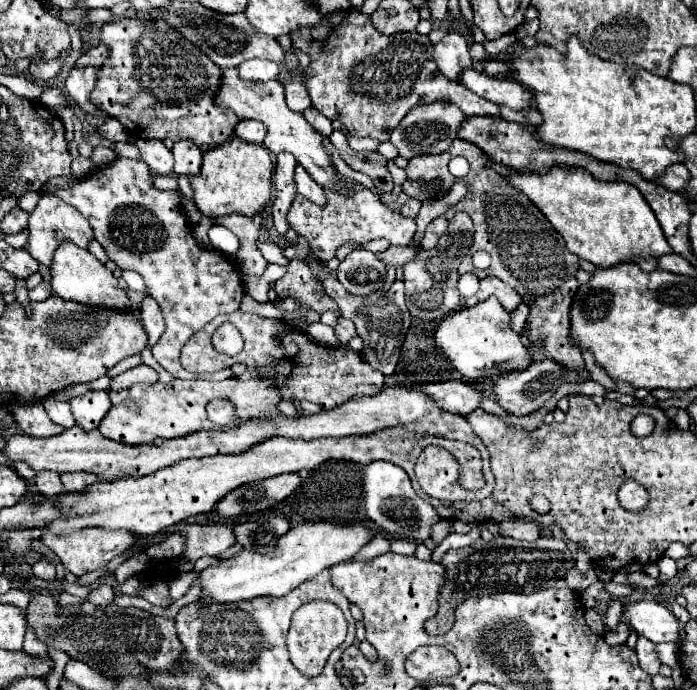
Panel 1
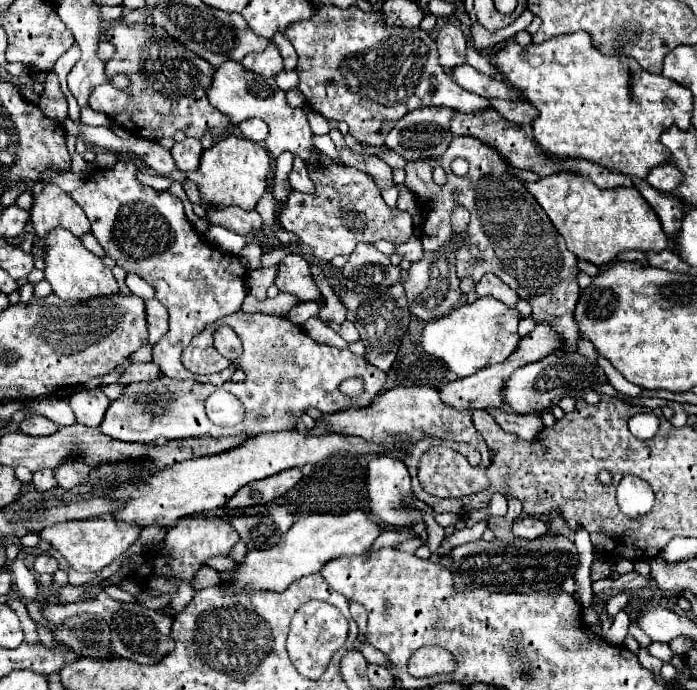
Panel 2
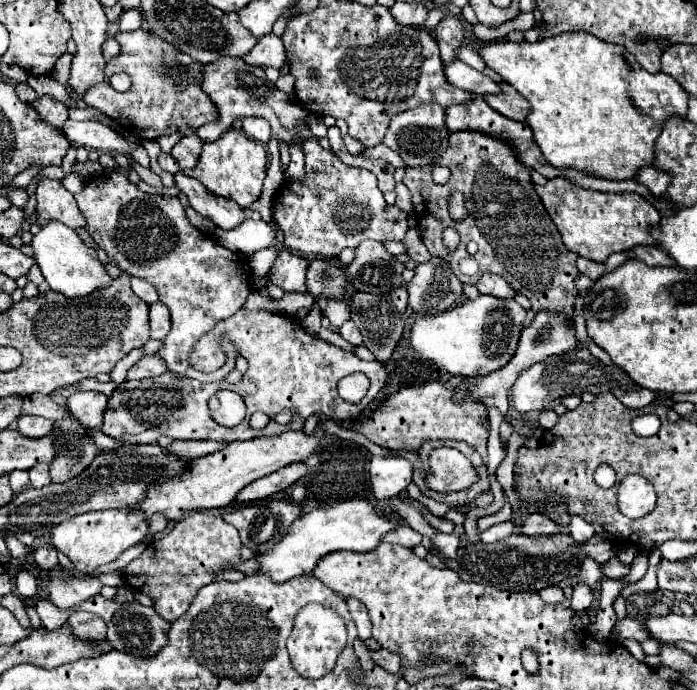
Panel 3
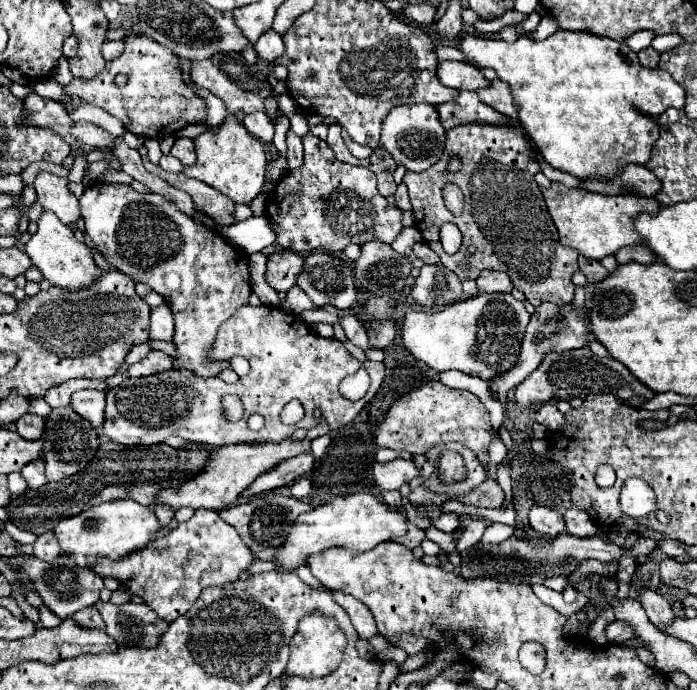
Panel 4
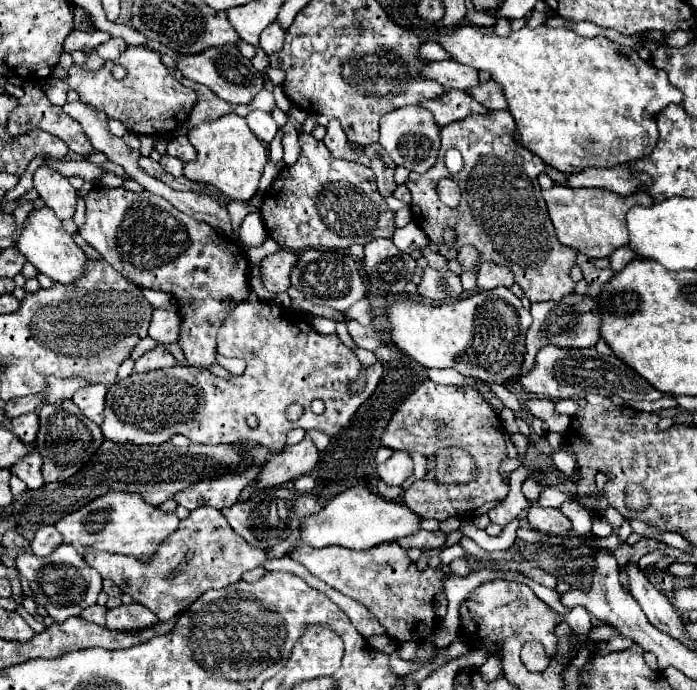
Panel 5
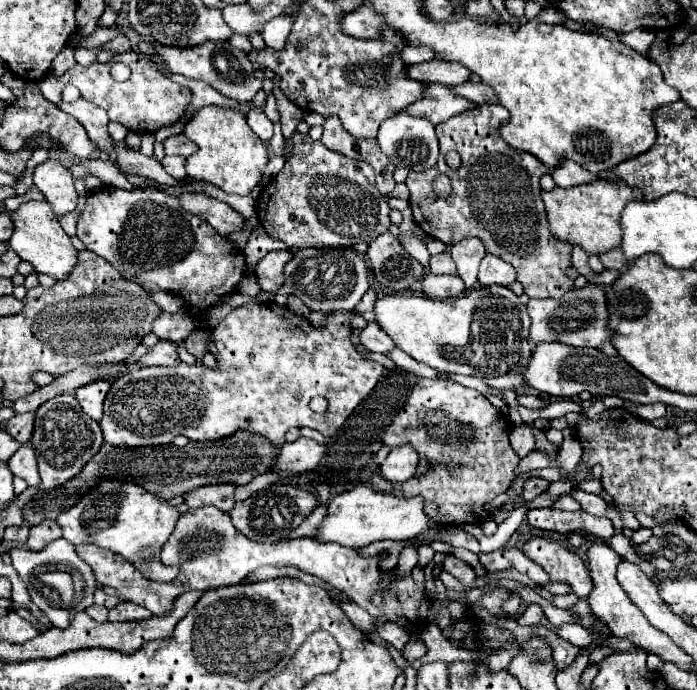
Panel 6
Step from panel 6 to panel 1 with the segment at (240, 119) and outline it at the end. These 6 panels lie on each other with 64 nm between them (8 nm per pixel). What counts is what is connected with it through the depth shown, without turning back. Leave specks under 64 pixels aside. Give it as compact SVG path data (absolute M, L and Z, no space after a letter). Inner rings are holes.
M232 138L216 148L204 152L202 170L196 176L190 176L190 184L194 188L196 208L210 216L226 216L232 212L240 212L244 216L254 216L262 212L270 200L270 180L272 180L274 164L272 156L262 144L248 144L240 138Z

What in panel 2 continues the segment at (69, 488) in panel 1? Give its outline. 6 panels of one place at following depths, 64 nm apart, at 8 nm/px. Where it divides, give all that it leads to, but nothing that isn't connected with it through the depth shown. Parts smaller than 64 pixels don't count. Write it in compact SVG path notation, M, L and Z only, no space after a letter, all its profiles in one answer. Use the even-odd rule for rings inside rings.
M64 462L64 466L58 466L54 470L56 482L62 488L72 488L76 484L80 484L90 472L88 462Z

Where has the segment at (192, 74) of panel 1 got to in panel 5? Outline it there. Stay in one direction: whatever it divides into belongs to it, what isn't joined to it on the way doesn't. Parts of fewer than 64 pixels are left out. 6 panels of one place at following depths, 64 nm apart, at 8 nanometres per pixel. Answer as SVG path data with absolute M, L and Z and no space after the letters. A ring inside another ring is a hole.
M128 46L126 52L124 52L116 62L106 62L106 64L104 64L100 70L96 70L96 72L88 72L88 70L84 70L84 68L80 68L80 66L74 64L74 66L70 66L68 76L66 76L64 80L52 78L52 76L46 78L44 94L50 96L50 102L56 102L58 106L62 106L62 104L66 102L66 92L68 92L70 88L80 94L80 100L82 100L82 102L94 104L98 110L104 110L110 118L120 120L130 132L134 132L134 134L138 134L138 136L148 134L148 126L150 126L150 130L156 132L156 134L170 134L172 130L176 130L176 128L188 118L192 106L194 106L196 100L198 100L198 96L196 96L196 92L194 92L192 88L182 86L174 76L166 74L166 66L162 64L160 54L152 52L148 46ZM114 64L122 64L122 66L128 70L128 76L126 76L122 82L118 82L118 80L112 78L112 66L114 66Z

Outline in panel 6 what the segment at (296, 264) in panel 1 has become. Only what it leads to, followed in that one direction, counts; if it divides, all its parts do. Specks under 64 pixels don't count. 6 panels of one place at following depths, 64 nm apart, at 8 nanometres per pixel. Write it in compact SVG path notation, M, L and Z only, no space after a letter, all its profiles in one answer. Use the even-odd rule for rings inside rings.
M278 250L278 252L268 252L256 266L254 274L258 278L258 284L266 292L276 292L282 282L284 282L284 262L292 258L290 250Z

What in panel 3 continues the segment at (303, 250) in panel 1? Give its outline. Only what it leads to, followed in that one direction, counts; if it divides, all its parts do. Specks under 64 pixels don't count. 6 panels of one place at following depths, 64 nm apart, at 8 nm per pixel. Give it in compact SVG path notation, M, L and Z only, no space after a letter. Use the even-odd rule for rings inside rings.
M266 248L266 250L260 250L256 252L252 258L250 258L250 272L256 280L264 280L272 262L276 258L276 250L274 248Z

